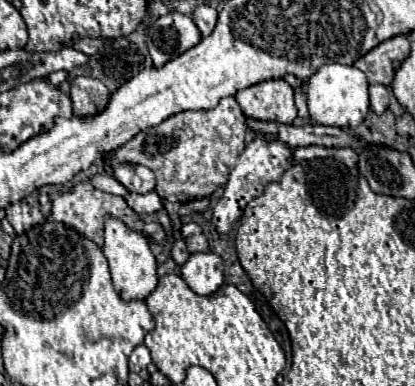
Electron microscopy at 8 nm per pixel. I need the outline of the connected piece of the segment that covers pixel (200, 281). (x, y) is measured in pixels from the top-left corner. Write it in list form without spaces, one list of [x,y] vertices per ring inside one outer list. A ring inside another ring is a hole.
[[[196,252],[182,266],[182,278],[200,296],[210,296],[222,286],[222,258],[214,252]]]

